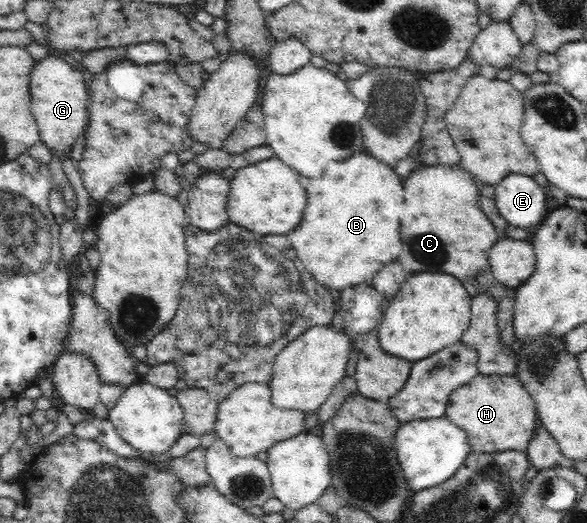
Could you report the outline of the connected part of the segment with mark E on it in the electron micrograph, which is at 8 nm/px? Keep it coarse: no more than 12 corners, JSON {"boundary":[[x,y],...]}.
{"boundary":[[513,172],[494,187],[505,221],[530,231],[547,197],[535,179]]}

